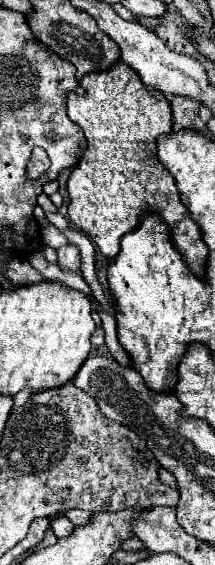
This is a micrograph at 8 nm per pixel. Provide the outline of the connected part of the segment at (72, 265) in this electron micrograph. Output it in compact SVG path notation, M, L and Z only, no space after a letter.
M62 246L58 248L58 262L62 270L80 272L80 252L76 246Z

